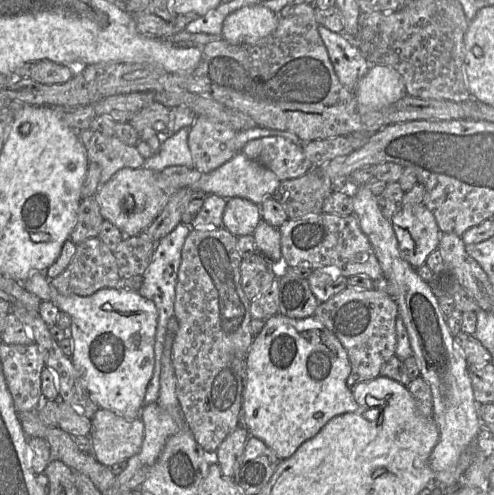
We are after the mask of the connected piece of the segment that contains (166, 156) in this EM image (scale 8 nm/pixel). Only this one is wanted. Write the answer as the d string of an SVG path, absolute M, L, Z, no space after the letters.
M189 127L164 136L159 151L144 159L143 167L161 172L170 166L194 168L188 146Z

